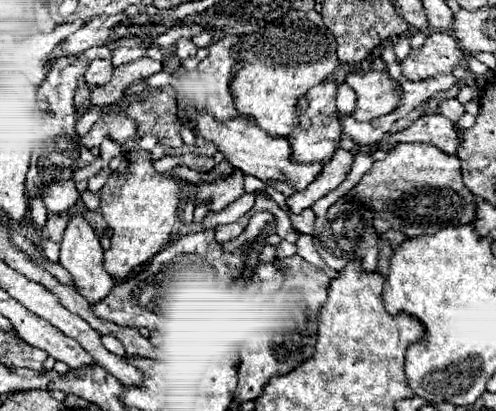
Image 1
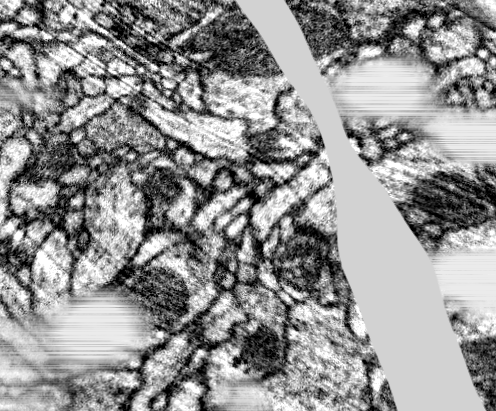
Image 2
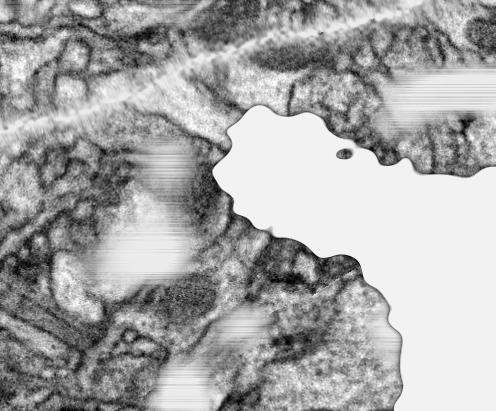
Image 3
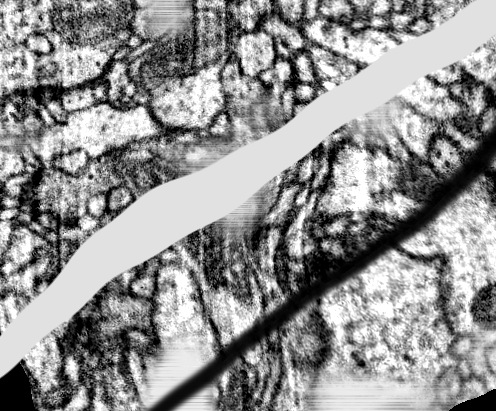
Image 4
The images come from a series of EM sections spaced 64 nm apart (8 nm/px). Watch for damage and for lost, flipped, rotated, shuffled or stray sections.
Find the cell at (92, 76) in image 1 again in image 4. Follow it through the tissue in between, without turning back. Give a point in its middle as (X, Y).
(75, 164)

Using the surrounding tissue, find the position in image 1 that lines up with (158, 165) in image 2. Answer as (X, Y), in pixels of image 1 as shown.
(178, 165)

